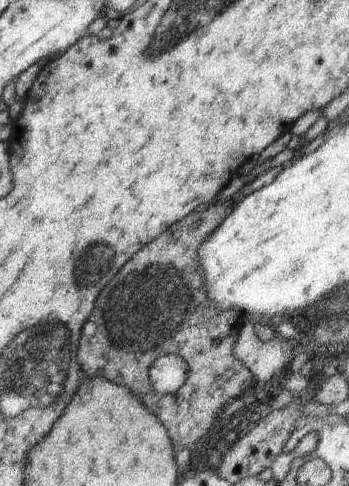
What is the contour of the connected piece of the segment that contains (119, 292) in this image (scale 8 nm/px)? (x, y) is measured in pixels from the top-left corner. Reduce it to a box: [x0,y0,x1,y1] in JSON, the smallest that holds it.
[78,204,254,454]

